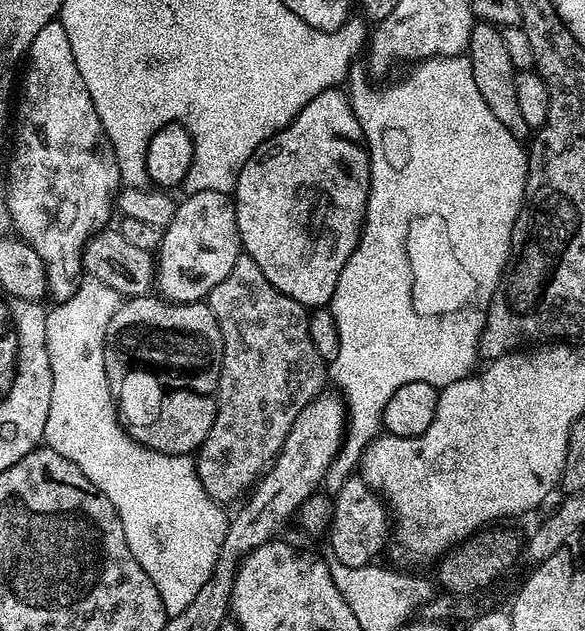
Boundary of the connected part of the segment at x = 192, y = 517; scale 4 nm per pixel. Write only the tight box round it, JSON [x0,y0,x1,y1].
[44,279,229,615]

